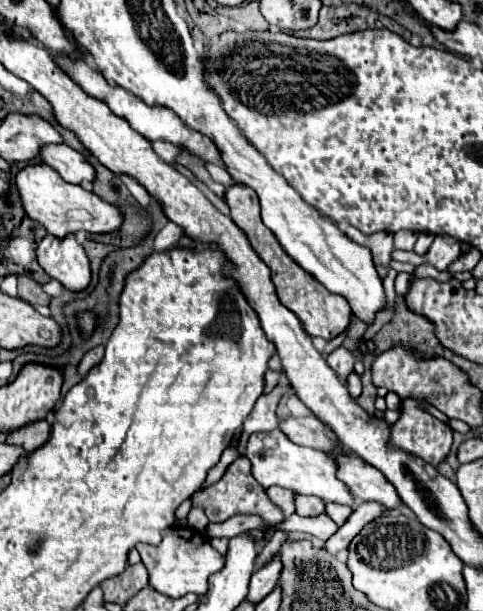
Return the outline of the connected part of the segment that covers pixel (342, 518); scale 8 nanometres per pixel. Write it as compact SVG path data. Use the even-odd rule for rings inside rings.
M326 504L326 514L340 526L346 522L348 514L352 512L350 506L340 506L340 504Z

